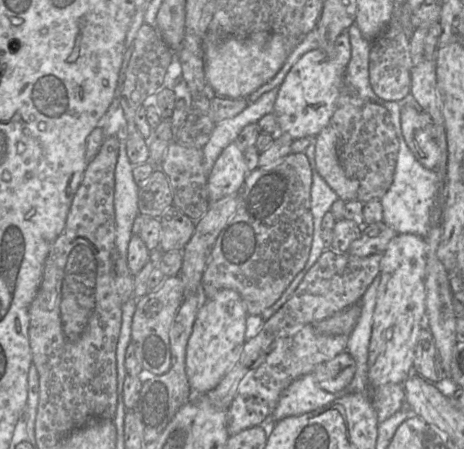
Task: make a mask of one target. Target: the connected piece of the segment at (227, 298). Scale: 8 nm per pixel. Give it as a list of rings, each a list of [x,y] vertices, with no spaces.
[[[232,289],[219,290],[198,310],[186,348],[186,375],[195,394],[207,394],[219,384],[225,374],[238,362],[246,342],[244,301]]]

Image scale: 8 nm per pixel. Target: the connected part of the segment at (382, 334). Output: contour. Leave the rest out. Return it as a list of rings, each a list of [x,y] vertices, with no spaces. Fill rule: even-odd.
[[[397,233],[380,261],[380,283],[372,319],[368,349],[368,378],[371,386],[403,384],[413,373],[415,348],[424,327],[426,247],[423,237]]]

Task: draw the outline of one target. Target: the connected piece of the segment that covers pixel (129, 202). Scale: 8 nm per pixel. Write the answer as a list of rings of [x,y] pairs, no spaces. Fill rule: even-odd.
[[[120,143],[119,157],[114,175],[114,211],[116,221],[116,251],[126,259],[132,226],[140,214],[138,207],[139,185],[133,177],[132,163],[126,153],[125,143]]]

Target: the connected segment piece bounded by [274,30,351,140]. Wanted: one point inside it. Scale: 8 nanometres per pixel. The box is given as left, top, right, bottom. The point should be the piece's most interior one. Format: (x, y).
(306, 99)

